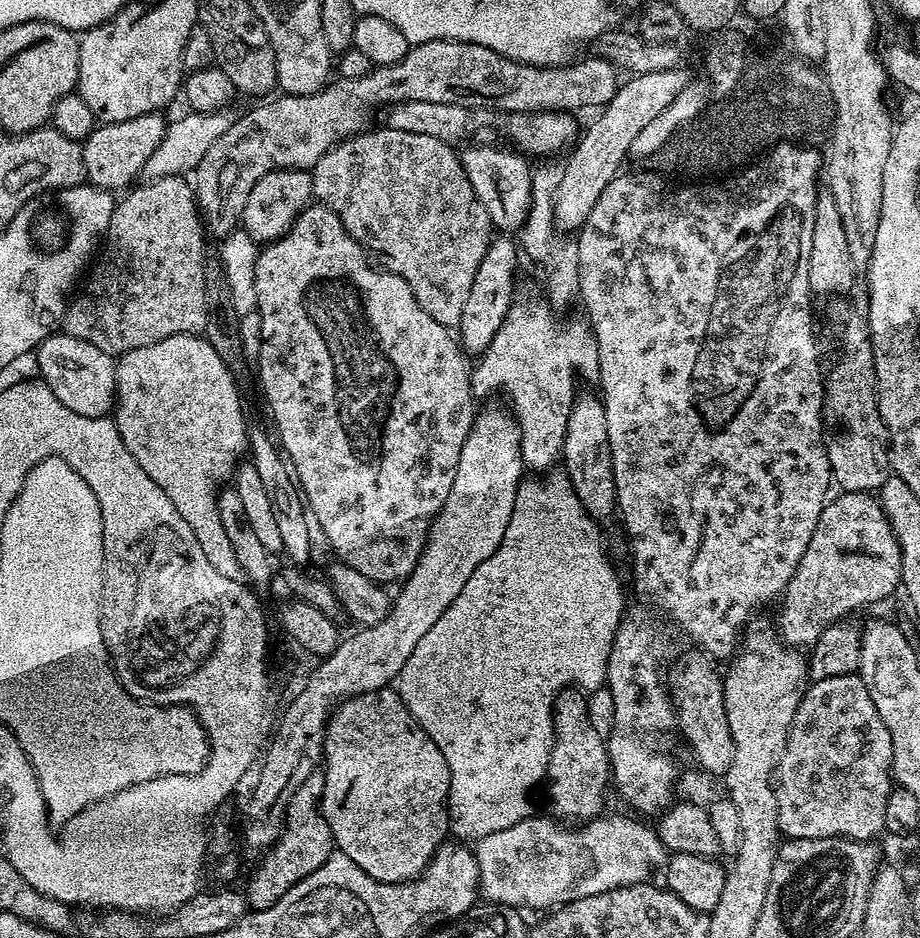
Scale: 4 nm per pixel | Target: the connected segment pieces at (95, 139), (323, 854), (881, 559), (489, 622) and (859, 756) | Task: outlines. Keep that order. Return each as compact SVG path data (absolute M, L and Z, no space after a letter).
M151 112L130 118L126 122L96 126L82 141L82 162L87 183L95 188L127 189L133 183L131 180L143 173L150 154L154 154L154 150L158 150L158 142L162 142L166 127L166 120L162 117L163 115Z
M317 770L294 790L294 798L290 798L288 811L284 814L284 829L276 843L263 853L260 865L256 868L256 873L248 880L246 895L248 897L248 907L252 910L269 908L282 898L302 878L314 874L326 858L330 858L334 851L330 826L326 826L326 818L320 813L320 799L324 789L324 773Z
M867 492L839 493L829 499L819 515L818 526L799 562L795 576L784 589L781 597L780 614L776 628L782 640L789 647L810 648L816 644L830 625L845 619L850 612L874 604L890 595L901 585L901 548L892 524L884 513L879 499Z
M552 470L541 475L536 480L521 479L516 487L514 510L510 514L510 526L506 526L506 534L502 534L502 542L470 579L466 586L462 586L462 594L446 606L446 614L426 630L425 636L414 646L414 654L406 658L406 666L402 666L399 676L394 681L394 688L399 693L401 702L406 710L420 724L422 730L442 750L442 758L446 758L446 766L450 770L450 782L446 803L448 805L448 826L451 835L460 842L475 842L486 838L486 834L494 834L498 830L506 830L518 822L533 815L532 800L528 795L532 787L539 785L544 778L544 771L548 769L548 759L552 749L552 739L555 738L554 722L552 721L552 707L556 696L565 688L573 687L593 694L605 687L608 678L608 659L616 632L620 629L620 622L625 615L624 592L620 589L620 580L600 545L600 532L597 521L578 502L578 494L574 494L574 486L570 482L567 472Z
M861 676L822 678L809 683L788 731L784 753L774 773L774 787L778 826L789 840L839 836L872 842L879 832L885 831L886 800L894 787L890 730L882 722L882 714L878 714L878 706L874 706L874 698L870 698Z

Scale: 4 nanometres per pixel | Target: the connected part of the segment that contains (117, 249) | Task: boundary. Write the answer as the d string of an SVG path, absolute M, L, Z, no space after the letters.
M163 176L157 180L144 183L142 188L133 187L123 193L124 197L116 200L114 210L110 214L110 226L106 233L106 239L83 281L82 287L69 299L68 309L64 315L63 331L74 338L82 338L82 342L90 342L90 346L98 346L98 350L107 352L113 357L119 358L125 352L138 350L138 346L150 346L154 342L162 342L162 338L170 338L174 334L200 334L206 326L208 314L206 306L206 286L203 285L203 268L206 261L204 254L204 240L206 232L202 227L202 217L199 208L196 207L196 194L191 183L187 184L184 176Z

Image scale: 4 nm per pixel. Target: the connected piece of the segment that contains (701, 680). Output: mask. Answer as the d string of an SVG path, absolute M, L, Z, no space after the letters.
M700 650L691 651L666 672L666 687L675 708L678 732L692 747L699 764L706 766L702 768L725 772L734 758L734 734L730 734L730 722L726 718L724 681L721 673L716 673L713 657Z

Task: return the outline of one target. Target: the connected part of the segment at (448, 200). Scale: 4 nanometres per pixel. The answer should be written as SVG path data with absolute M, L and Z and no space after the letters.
M387 126L373 127L366 132L359 132L356 136L335 144L329 152L322 154L322 158L311 168L312 195L319 203L324 204L346 226L348 236L354 238L363 246L369 257L376 256L375 263L385 272L393 272L398 278L402 278L410 286L414 298L418 298L418 306L434 318L442 326L450 330L455 329L462 318L462 310L466 307L466 294L470 294L470 285L474 283L474 274L478 274L478 266L482 266L482 258L486 258L486 250L494 238L494 229L490 214L486 214L486 206L478 202L478 194L474 194L474 186L470 186L470 178L466 178L466 170L462 166L457 149L453 145L442 142L438 138L430 138L430 134L410 134L407 130L394 130Z

